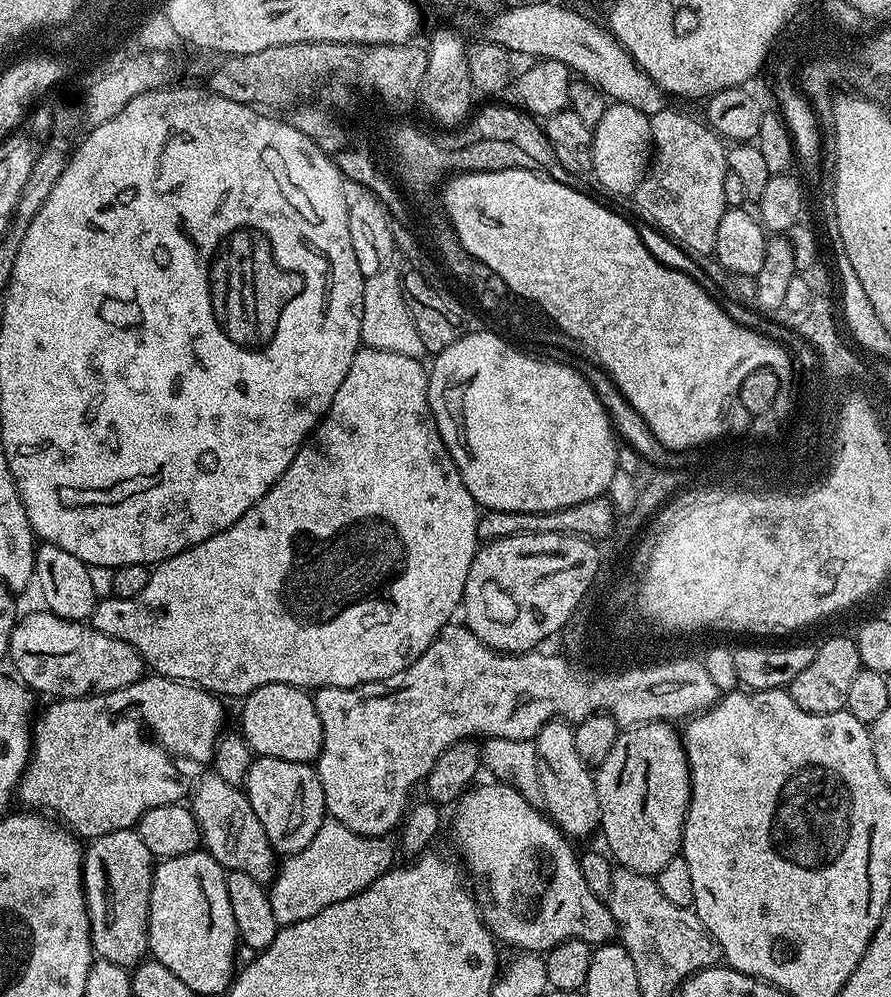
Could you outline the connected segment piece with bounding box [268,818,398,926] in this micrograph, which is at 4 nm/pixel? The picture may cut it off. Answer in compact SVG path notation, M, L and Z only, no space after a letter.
M325 818L318 834L310 838L310 846L279 865L276 878L268 888L274 918L282 926L302 922L302 918L314 918L314 914L326 910L326 906L334 906L334 902L342 902L370 887L382 873L393 867L395 856L398 856L395 839L359 836L342 826L342 822Z

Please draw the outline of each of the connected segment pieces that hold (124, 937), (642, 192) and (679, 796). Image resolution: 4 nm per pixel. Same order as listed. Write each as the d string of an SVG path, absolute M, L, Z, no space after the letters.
M133 829L114 830L114 834L99 836L87 845L84 852L84 901L88 907L92 950L99 959L131 970L149 955L148 911L153 867L154 857L150 850L146 850L146 842L142 842L140 835Z
M665 106L650 116L652 122L652 147L654 155L642 183L634 193L636 208L645 216L647 223L659 229L669 239L676 241L681 248L697 257L711 257L716 251L718 222L722 222L724 209L728 207L726 194L723 192L728 170L726 144L717 136L703 119L695 120L684 112L675 112L671 106Z
M668 722L624 728L610 749L610 754L606 754L594 772L600 807L599 831L604 832L604 840L609 848L607 851L619 867L629 868L643 876L655 877L662 866L666 866L666 862L670 862L681 851L684 842L684 823L692 797L692 783L684 741L681 733L672 728L675 727Z

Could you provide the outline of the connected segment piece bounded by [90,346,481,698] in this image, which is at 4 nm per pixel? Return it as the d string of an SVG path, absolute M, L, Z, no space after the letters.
M367 346L361 347L360 351L354 354L354 362L350 362L350 370L346 370L346 378L342 378L342 386L338 386L338 394L334 394L334 402L328 408L328 415L316 425L312 435L304 441L304 445L298 450L294 462L290 462L290 466L286 466L286 474L282 474L282 478L278 478L278 482L274 482L274 486L270 486L268 493L258 502L254 502L254 506L250 506L250 510L246 510L246 514L242 514L242 518L238 518L238 522L234 522L226 530L214 534L214 538L206 538L206 542L198 542L192 548L182 550L182 554L174 554L174 558L164 560L155 565L151 569L146 582L146 590L142 590L142 594L125 600L109 598L99 601L90 617L91 627L97 628L102 634L124 640L130 646L134 646L134 650L138 650L138 654L144 659L145 665L155 675L165 676L171 680L182 680L186 684L195 684L220 698L225 698L224 696L243 698L248 693L253 692L258 686L266 686L267 684L289 684L295 688L303 688L305 690L356 688L360 684L378 682L382 678L390 678L390 674L398 674L402 670L406 670L406 666L413 664L431 646L436 640L436 635L455 617L452 615L455 612L457 615L464 599L466 574L470 574L470 566L474 562L478 545L481 543L478 538L478 522L480 521L481 509L470 494L470 490L466 490L466 482L462 482L462 474L458 474L458 466L442 442L440 431L434 422L432 411L430 410L430 402L428 401L428 368L422 365L423 363L420 360L406 358L404 354L394 354L388 350L378 350Z

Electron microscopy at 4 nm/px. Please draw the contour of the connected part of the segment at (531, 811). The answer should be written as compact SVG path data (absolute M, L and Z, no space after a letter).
M491 782L492 784L480 784L468 789L463 796L460 797L455 805L456 817L452 820L452 840L456 843L456 848L460 851L459 859L462 861L463 867L466 869L467 875L476 879L474 883L474 895L480 905L480 911L484 918L484 925L488 927L493 936L501 945L513 944L513 949L523 950L525 952L535 952L537 954L547 953L549 948L558 946L567 940L579 938L582 942L586 942L589 946L599 946L609 943L617 935L618 925L614 922L612 911L608 909L607 903L601 897L596 896L590 890L590 886L586 886L586 878L582 878L582 870L580 869L580 856L571 848L569 837L565 836L547 815L539 807L531 805L519 793L519 790L512 787L508 782Z

